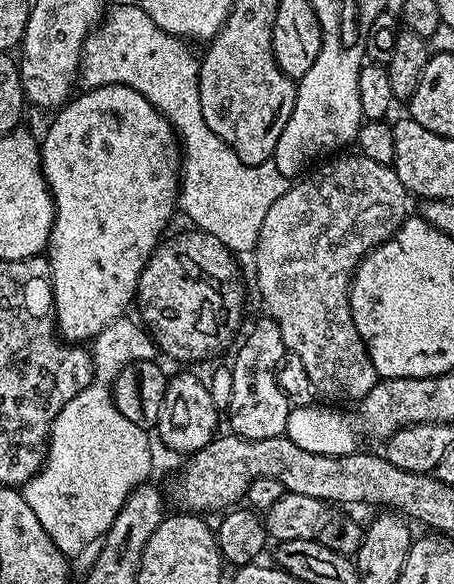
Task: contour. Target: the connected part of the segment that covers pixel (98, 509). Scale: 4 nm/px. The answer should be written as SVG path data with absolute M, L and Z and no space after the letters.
M114 318L92 341L93 381L83 390L79 390L79 394L75 394L75 398L71 398L71 402L67 402L63 410L59 410L53 423L53 431L49 433L45 462L41 465L41 471L34 474L23 486L27 506L35 510L35 518L39 518L43 530L47 530L47 538L51 538L57 549L70 558L80 557L81 551L91 546L91 542L104 537L111 522L115 522L119 510L123 510L123 502L127 502L130 494L150 479L149 471L153 468L150 433L135 422L127 422L127 418L119 414L113 401L113 384L128 364L137 360L154 359L159 349L152 336L136 319L125 319Z

